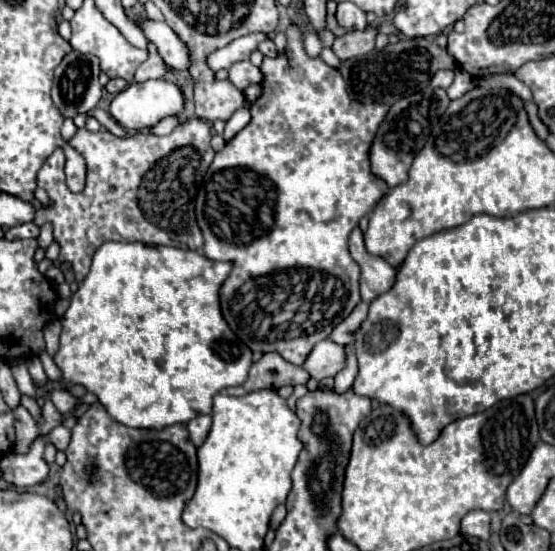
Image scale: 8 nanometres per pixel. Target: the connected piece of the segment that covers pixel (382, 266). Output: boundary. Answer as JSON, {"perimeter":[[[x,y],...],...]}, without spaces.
{"perimeter":[[[357,226],[349,236],[349,252],[353,260],[361,266],[361,300],[371,302],[379,294],[387,292],[395,282],[395,268],[391,268],[383,258],[373,258],[363,244],[363,232]]]}

